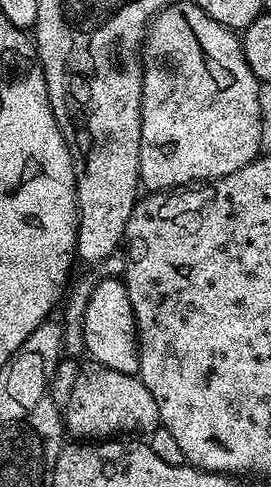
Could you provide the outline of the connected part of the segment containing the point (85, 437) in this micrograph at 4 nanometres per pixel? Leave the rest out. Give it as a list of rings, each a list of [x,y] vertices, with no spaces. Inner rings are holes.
[[[95,363],[79,368],[69,395],[69,405],[63,412],[63,424],[67,434],[80,441],[100,441],[122,431],[137,430],[149,435],[161,426],[156,401],[141,378]]]

